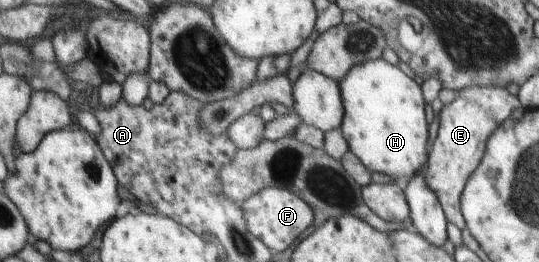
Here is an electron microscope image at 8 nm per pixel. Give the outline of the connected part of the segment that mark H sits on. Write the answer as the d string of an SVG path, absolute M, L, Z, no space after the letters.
M382 57L353 65L338 83L344 108L340 130L349 145L349 150L365 165L367 171L390 175L395 182L400 183L423 171L429 152L426 150L428 145L428 123L424 114L426 101L421 85L418 85L414 78L408 77L399 66L388 63Z

